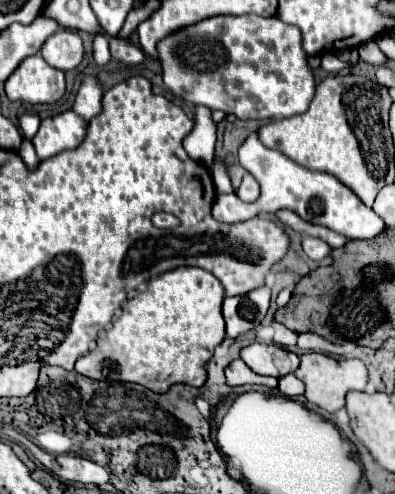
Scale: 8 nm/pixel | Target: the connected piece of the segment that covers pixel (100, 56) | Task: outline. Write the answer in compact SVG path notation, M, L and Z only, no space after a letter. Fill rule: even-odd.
M97 33L95 39L93 39L93 57L95 57L95 61L99 65L105 65L109 61L109 57L111 57L109 55L109 39L105 35L101 35L101 33Z

